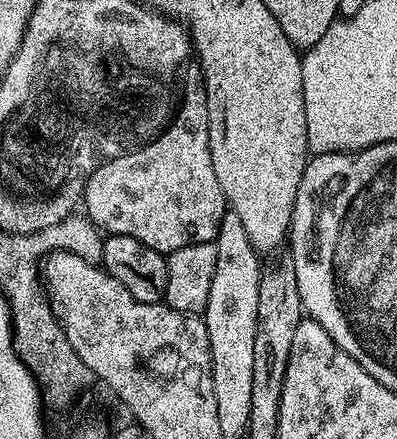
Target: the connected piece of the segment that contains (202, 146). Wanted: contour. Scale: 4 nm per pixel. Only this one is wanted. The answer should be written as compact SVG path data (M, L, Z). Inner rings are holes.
M192 69L183 79L181 102L171 123L152 143L146 143L136 151L128 151L115 159L108 159L88 175L82 184L83 203L87 206L86 218L100 232L107 235L137 237L149 249L157 249L168 256L185 245L214 243L215 235L224 215L228 214L227 198L221 185L217 185L217 173L213 173L213 157L209 157L209 109L207 89L198 70Z

